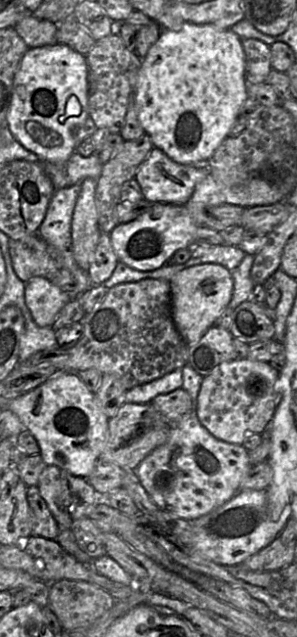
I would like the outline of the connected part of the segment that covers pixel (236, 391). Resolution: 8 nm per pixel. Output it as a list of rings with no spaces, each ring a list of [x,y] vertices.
[[[248,358],[221,363],[203,378],[196,406],[198,420],[215,438],[231,444],[242,445],[245,439],[253,434],[263,435],[270,429],[279,403],[279,394],[275,391],[279,373],[267,362],[253,361]]]

